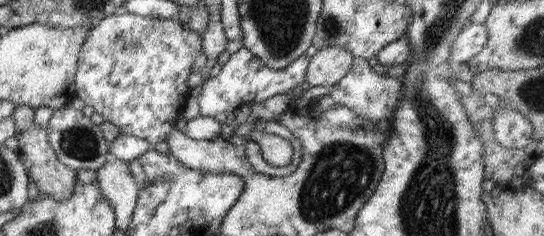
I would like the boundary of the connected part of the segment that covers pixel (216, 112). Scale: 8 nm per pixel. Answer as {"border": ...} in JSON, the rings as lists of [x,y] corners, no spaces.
{"border":[[[246,46],[240,47],[230,54],[218,75],[202,82],[201,93],[197,97],[200,116],[214,118],[220,123],[245,123],[255,103],[266,101],[274,95],[295,91],[294,87],[298,85],[306,86],[310,58],[304,54],[291,61],[284,69],[270,69],[270,66],[264,65]]]}

